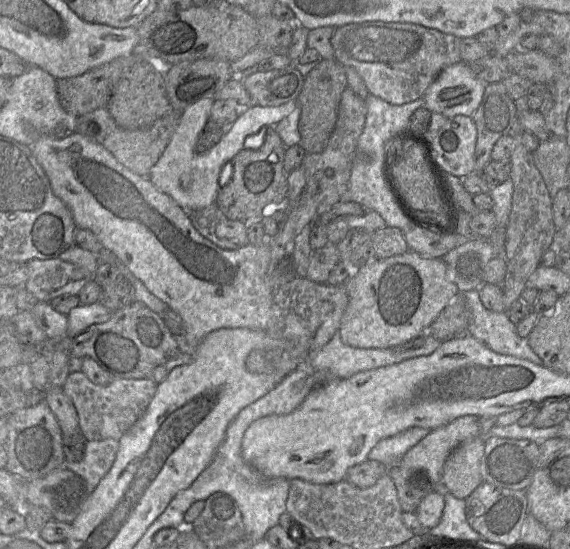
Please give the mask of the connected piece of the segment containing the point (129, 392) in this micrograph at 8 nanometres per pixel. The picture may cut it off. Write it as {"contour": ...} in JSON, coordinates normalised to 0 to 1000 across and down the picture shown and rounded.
{"contour":[[[144,676],[123,679],[111,710],[126,730],[139,763],[139,778],[154,803],[209,801],[254,752],[277,698],[267,689],[202,689],[188,701],[161,696]]]}

